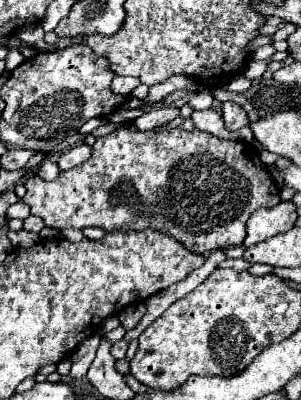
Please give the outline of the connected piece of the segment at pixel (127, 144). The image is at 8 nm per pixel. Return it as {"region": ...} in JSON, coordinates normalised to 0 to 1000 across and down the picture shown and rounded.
{"region":[[[412,313],[412,318],[399,318],[392,328],[379,328],[379,333],[352,338],[352,343],[326,343],[312,368],[306,368],[306,393],[286,408],[272,408],[272,413],[259,413],[259,418],[246,418],[233,428],[206,428],[193,438],[193,448],[146,453],[126,438],[93,443],[93,453],[86,453],[86,488],[80,488],[73,503],[100,513],[106,538],[133,543],[153,558],[153,568],[173,568],[173,573],[199,573],[206,578],[206,573],[233,573],[233,568],[246,568],[246,573],[332,568],[346,578],[439,578],[439,573],[452,578],[452,573],[472,573],[472,563],[478,563],[478,573],[551,583],[551,588],[578,593],[585,603],[598,603],[625,628],[638,628],[651,638],[678,638],[691,628],[804,613],[811,598],[817,598],[817,553],[824,553],[824,543],[850,523],[864,523],[864,518],[910,518],[910,513],[924,513],[937,498],[930,498],[924,463],[910,458],[904,438],[890,433],[890,423],[877,418],[877,408],[857,393],[857,373],[844,363],[817,358],[817,353],[724,348],[724,343],[711,343],[698,333],[678,333],[678,328],[658,328],[658,323],[611,328],[605,318],[591,318],[591,323],[512,323],[512,328],[465,333],[439,313]]]}

